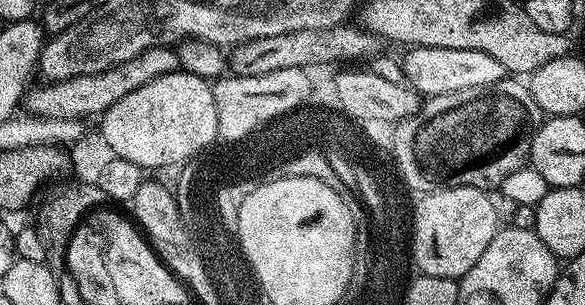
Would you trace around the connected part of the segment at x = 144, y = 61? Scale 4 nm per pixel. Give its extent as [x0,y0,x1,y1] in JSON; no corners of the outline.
[32,46,181,118]

